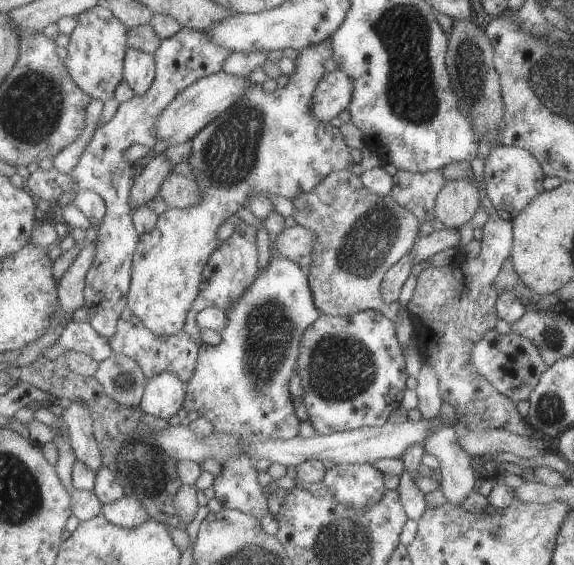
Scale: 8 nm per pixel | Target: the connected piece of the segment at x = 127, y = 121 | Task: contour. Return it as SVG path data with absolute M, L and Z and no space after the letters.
M183 28L171 38L166 38L155 53L157 76L151 89L143 96L137 95L134 99L119 104L112 119L96 131L72 173L63 174L56 167L52 167L46 171L37 169L27 179L27 185L34 197L43 205L49 204L50 208L51 204L56 203L62 193L69 189L73 189L72 193L75 195L82 189L94 190L107 201L107 214L98 228L95 240L95 258L86 276L85 298L86 305L92 310L90 323L100 335L108 339L117 332L122 312L129 305L133 261L141 238L130 203L131 189L135 182L135 179L132 179L133 163L128 162L124 153L134 143L154 147L159 138L158 122L170 103L190 84L222 72L232 54L231 49L216 43L204 30Z

